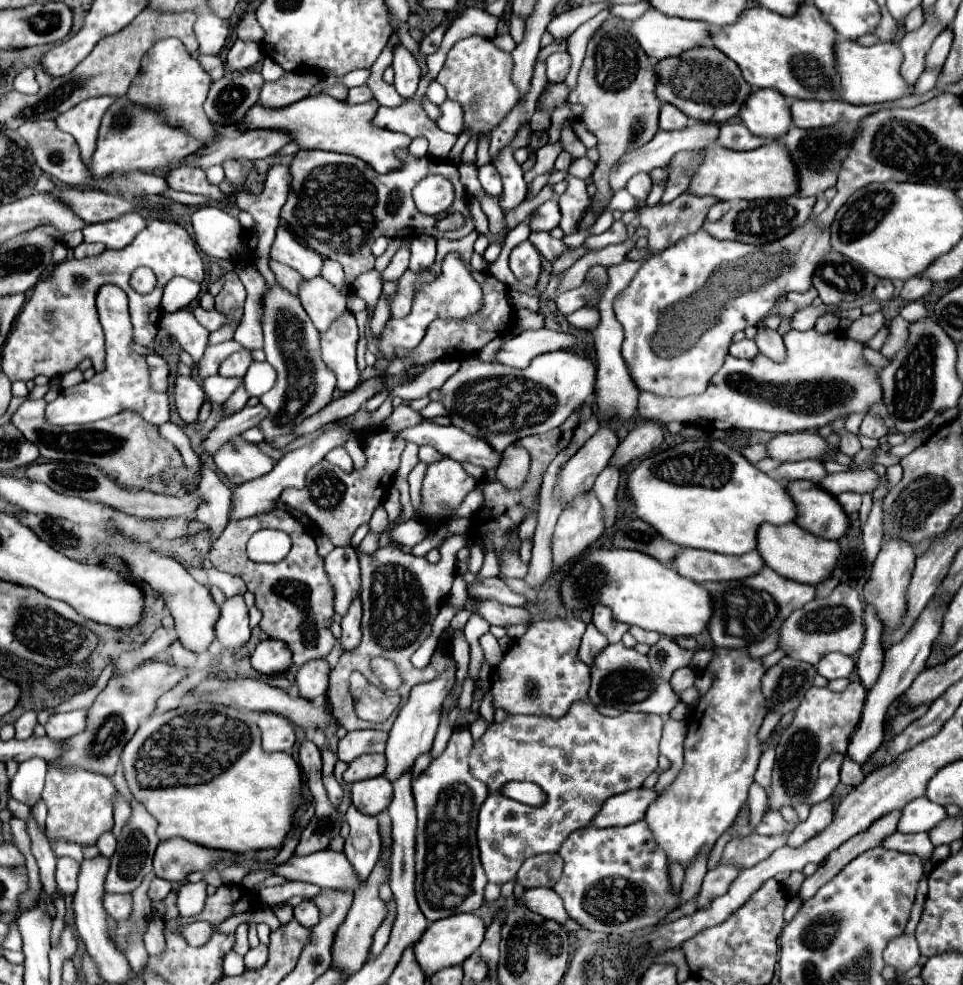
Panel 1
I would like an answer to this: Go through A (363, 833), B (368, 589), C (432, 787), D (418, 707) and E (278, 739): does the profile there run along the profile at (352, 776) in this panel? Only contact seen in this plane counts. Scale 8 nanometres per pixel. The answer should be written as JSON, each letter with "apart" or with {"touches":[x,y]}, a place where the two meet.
{"A":"apart","B":"apart","C":"apart","D":{"touches":[385,762]},"E":"apart"}

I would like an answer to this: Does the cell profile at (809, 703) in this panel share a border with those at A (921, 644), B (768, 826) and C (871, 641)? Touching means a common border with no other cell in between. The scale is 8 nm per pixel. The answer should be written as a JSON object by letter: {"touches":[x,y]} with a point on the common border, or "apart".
{"A":{"touches":[858,722]},"B":{"touches":[774,809]},"C":{"touches":[862,685]}}

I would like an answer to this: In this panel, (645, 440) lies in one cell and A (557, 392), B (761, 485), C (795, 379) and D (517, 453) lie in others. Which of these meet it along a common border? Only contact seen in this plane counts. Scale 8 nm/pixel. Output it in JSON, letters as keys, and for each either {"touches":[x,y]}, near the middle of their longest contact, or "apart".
{"A":"apart","B":{"touches":[654,450]},"C":{"touches":[655,422]},"D":"apart"}

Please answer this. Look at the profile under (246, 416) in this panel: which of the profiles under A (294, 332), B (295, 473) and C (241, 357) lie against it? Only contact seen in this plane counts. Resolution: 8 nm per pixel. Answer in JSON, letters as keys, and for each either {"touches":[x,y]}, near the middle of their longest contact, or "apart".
{"A":{"touches":[264,414]},"B":"apart","C":"apart"}

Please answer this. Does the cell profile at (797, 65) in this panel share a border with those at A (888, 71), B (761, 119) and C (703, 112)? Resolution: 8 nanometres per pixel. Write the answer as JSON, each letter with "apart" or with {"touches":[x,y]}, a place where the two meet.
{"A":{"touches":[837,70]},"B":{"touches":[774,89]},"C":{"touches":[736,63]}}

